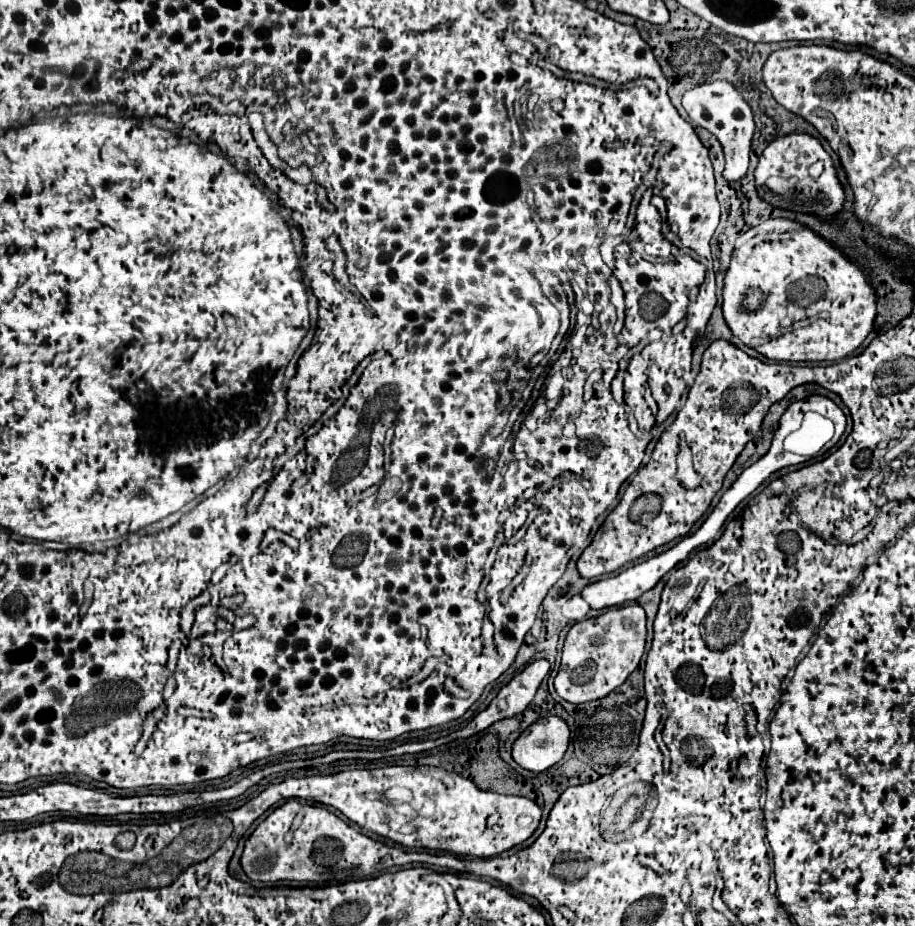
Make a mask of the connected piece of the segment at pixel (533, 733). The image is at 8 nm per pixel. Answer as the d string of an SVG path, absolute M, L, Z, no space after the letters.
M549 715L539 723L531 723L513 743L513 759L517 765L521 765L527 771L545 771L549 767L553 767L555 763L559 763L567 751L569 745L569 727L561 717Z

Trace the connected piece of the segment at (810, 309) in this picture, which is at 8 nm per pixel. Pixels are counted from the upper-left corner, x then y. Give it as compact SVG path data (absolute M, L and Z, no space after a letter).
M775 217L775 219L767 219L767 221L751 227L741 237L737 237L733 257L731 257L731 265L729 265L727 273L725 273L723 317L725 317L731 333L735 337L739 337L741 343L753 347L755 351L759 351L767 359L773 359L773 361L839 361L839 359L843 359L847 355L851 355L865 341L865 337L873 331L875 311L877 311L875 309L875 287L871 285L871 271L861 269L855 261L845 257L845 249L833 245L825 237L817 235L813 229L809 229L809 227L805 227L805 225L797 223L797 221L785 219L785 217Z

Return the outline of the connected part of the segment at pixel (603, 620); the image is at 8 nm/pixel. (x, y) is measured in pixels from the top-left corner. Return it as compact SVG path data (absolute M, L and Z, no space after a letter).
M639 605L609 609L597 619L575 623L563 645L563 661L555 677L555 691L569 703L587 703L609 695L639 667L645 653L645 637L645 611Z

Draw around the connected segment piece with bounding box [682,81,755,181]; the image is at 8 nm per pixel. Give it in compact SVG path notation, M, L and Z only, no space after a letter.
M713 81L713 83L696 85L685 92L682 105L693 122L707 129L721 141L723 151L725 151L724 178L727 181L739 181L749 166L751 137L755 131L751 107L743 101L739 91L729 81Z

